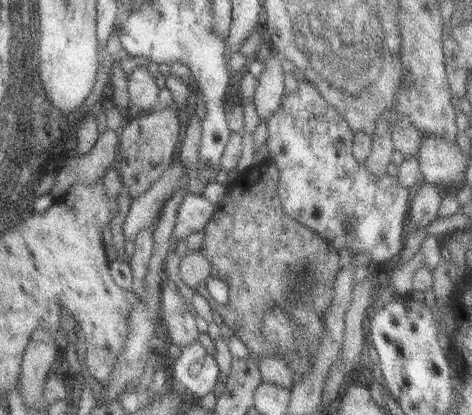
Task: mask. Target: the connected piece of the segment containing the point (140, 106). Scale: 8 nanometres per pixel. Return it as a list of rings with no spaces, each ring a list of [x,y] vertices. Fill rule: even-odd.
[[[132,66],[127,69],[128,102],[133,112],[146,113],[157,103],[158,85],[146,68]]]

